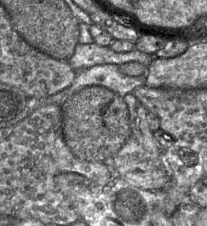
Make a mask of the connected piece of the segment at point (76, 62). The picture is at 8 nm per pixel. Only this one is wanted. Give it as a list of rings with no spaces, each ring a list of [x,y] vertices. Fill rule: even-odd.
[[[79,43],[76,46],[74,55],[68,62],[73,69],[87,69],[102,64],[121,65],[128,62],[138,62],[148,68],[154,59],[155,56],[136,49],[121,53],[96,43]]]

